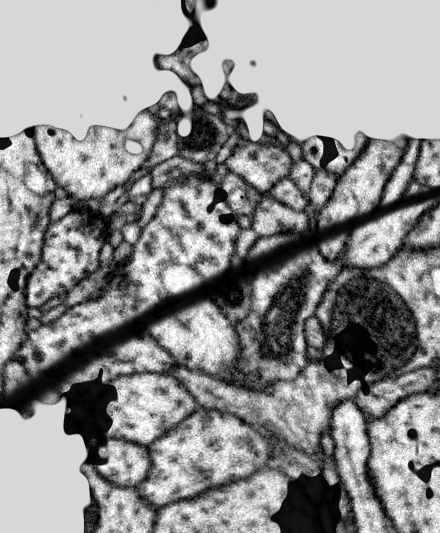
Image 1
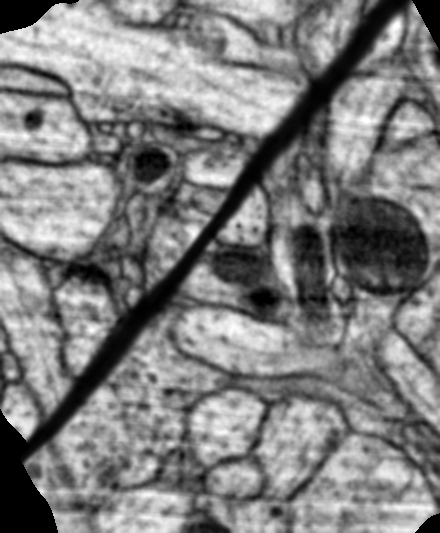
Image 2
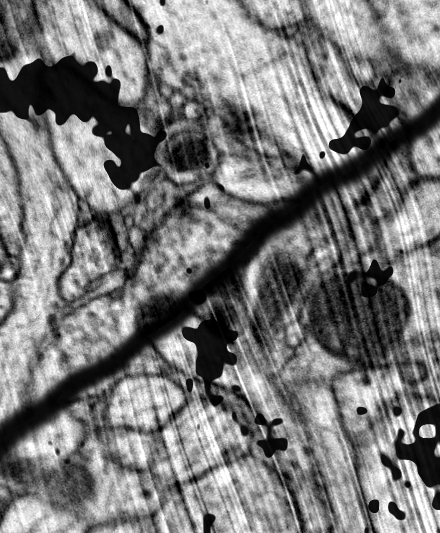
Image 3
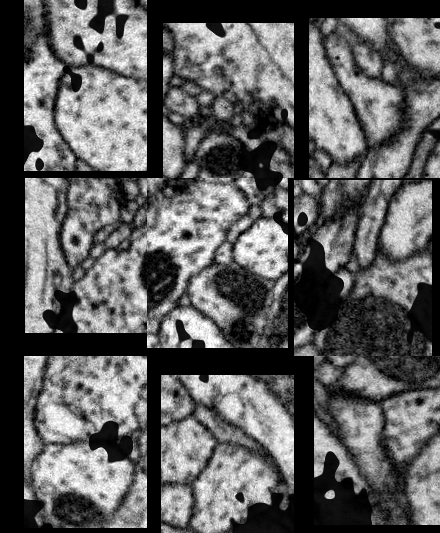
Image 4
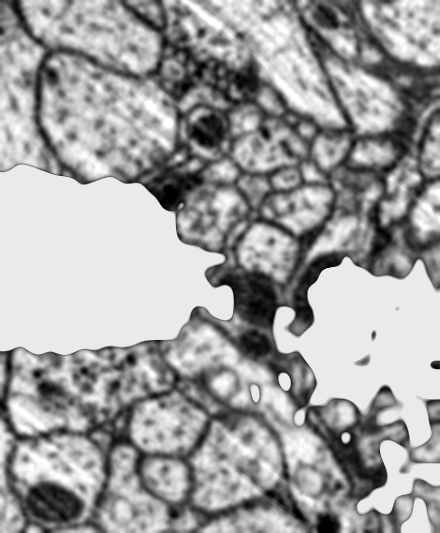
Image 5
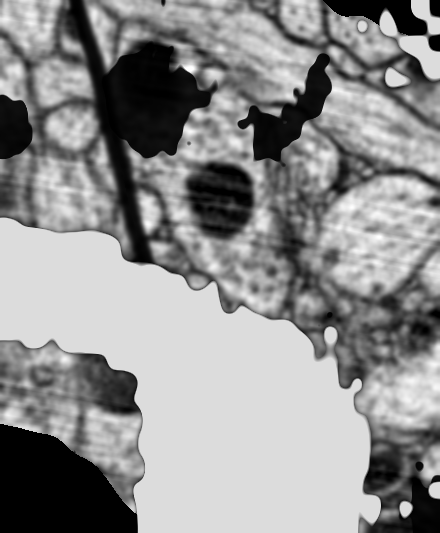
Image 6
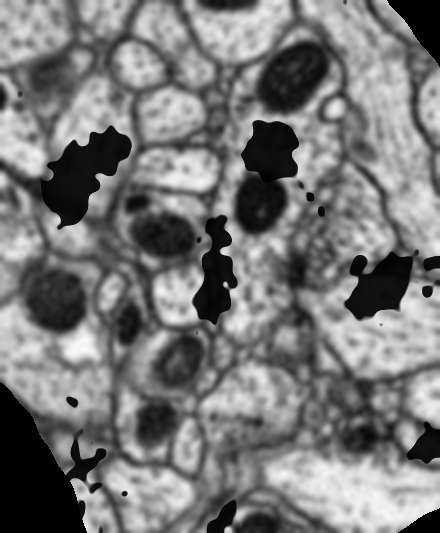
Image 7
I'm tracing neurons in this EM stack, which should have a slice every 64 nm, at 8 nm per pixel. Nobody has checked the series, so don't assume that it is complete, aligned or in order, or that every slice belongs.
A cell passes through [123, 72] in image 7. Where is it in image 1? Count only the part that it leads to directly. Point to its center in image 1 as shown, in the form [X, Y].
[124, 463]

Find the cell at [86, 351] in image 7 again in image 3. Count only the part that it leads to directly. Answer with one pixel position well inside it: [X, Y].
[374, 308]

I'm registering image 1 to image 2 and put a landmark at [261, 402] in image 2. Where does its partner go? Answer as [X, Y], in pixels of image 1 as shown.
[193, 400]

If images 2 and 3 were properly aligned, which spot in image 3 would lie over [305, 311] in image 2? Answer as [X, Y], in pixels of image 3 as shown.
[253, 337]

